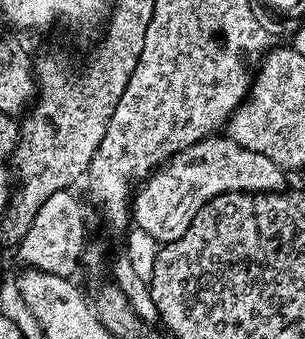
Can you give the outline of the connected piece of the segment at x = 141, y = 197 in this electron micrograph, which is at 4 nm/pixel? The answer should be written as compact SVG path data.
M226 134L209 136L181 150L147 177L133 196L133 224L165 245L181 238L193 214L214 196L226 192L277 192L284 187L283 176L284 169L269 162L265 154L237 146Z

